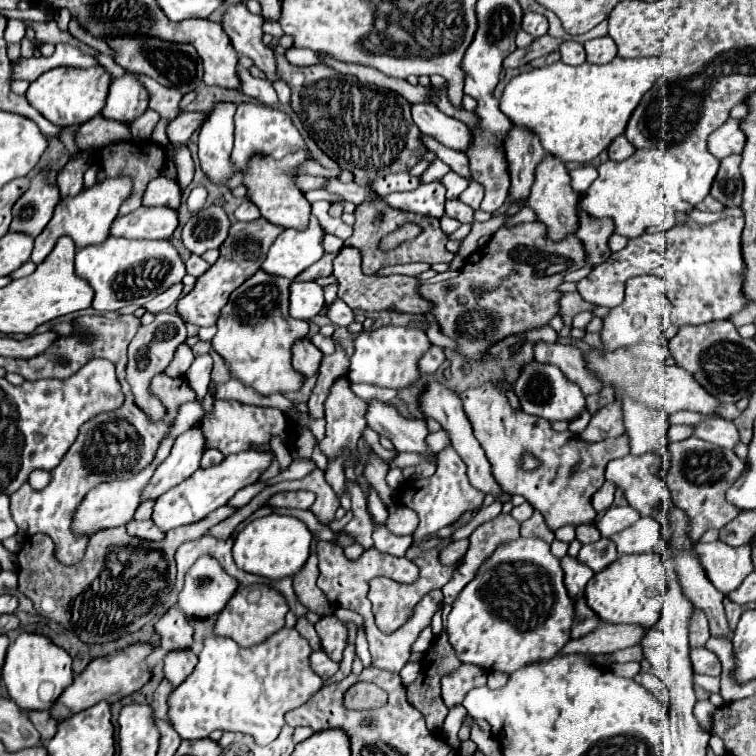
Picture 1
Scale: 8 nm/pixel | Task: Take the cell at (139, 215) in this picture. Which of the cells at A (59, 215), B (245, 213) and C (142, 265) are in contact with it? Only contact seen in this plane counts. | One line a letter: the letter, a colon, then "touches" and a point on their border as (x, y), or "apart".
A: touches (110, 225)
B: apart
C: touches (138, 239)

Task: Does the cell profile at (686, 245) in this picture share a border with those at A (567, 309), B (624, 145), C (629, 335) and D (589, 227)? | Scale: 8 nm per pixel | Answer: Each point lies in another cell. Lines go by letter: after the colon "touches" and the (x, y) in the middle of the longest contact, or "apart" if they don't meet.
A: touches (585, 299)
B: apart
C: touches (665, 298)
D: touches (603, 262)

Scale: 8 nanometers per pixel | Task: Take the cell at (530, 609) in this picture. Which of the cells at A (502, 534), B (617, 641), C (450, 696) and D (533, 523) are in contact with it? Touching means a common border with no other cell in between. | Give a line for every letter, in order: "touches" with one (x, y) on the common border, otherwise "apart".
A: touches (479, 565)
B: touches (565, 644)
C: touches (477, 666)
D: touches (538, 537)

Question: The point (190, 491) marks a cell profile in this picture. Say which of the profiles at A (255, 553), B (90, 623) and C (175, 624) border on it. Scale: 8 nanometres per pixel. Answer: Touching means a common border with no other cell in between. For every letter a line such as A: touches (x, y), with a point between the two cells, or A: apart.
A: apart
B: touches (196, 520)
C: apart

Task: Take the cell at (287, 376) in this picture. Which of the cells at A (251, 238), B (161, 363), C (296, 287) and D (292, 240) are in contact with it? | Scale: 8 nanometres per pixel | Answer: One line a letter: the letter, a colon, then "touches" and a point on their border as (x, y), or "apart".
A: touches (232, 292)
B: apart
C: touches (289, 305)
D: touches (275, 275)

